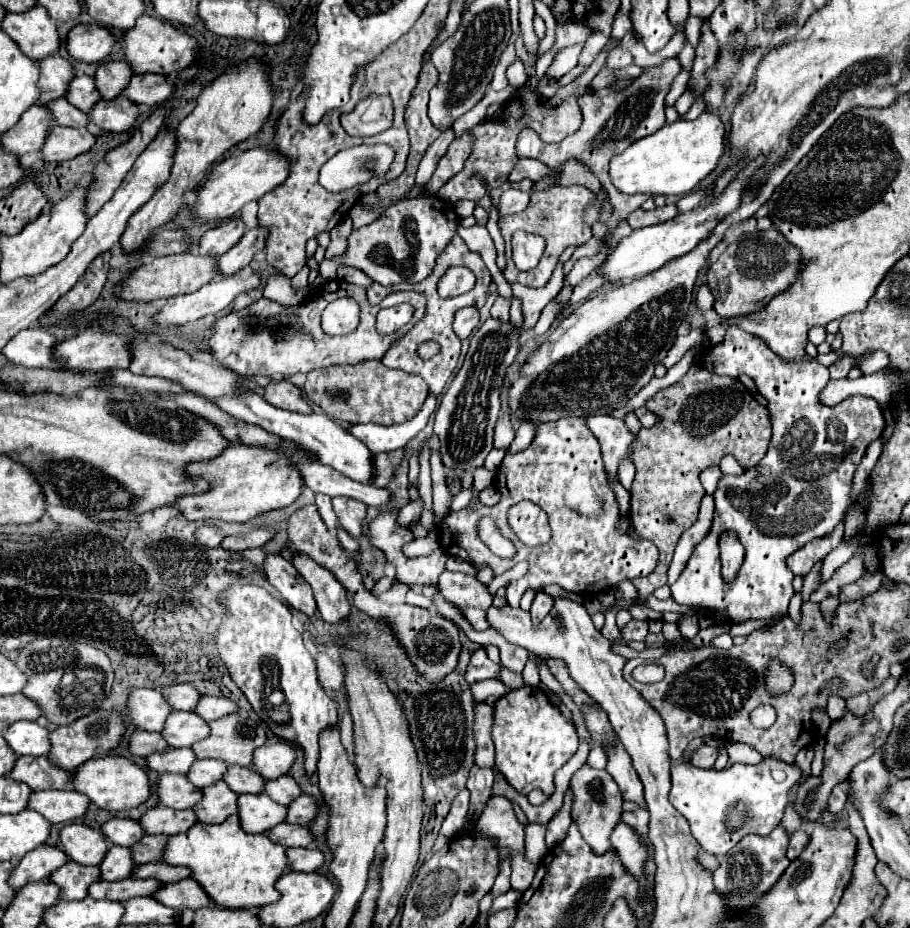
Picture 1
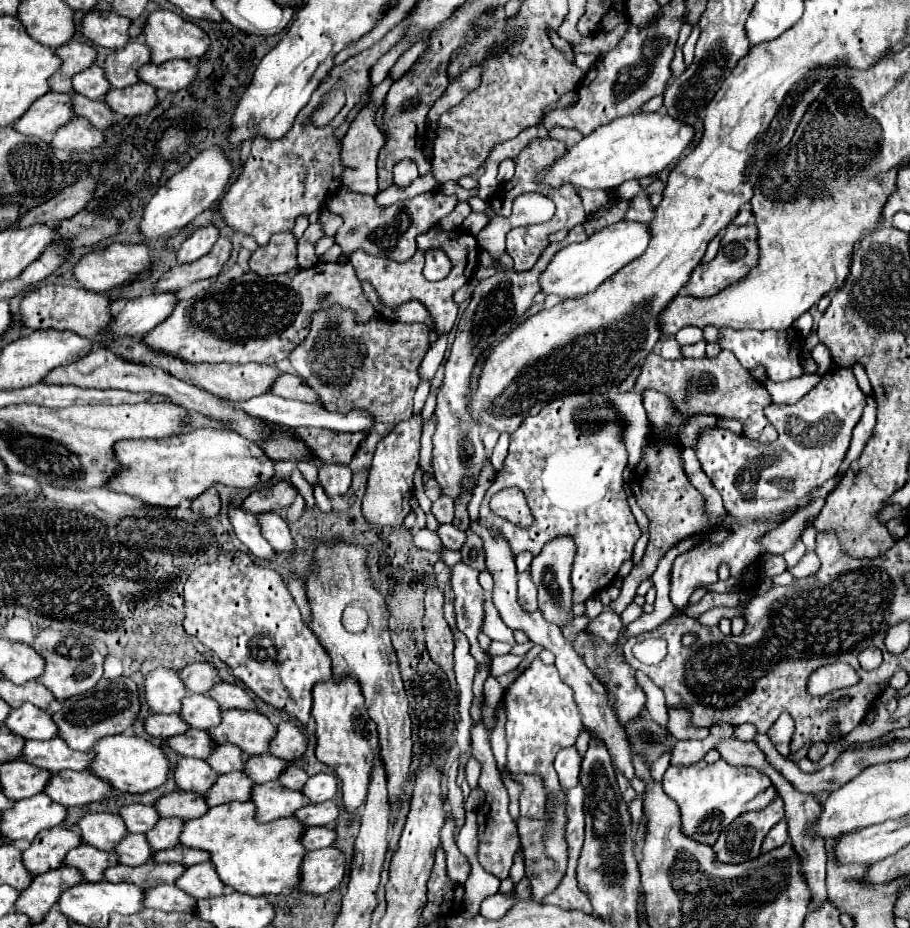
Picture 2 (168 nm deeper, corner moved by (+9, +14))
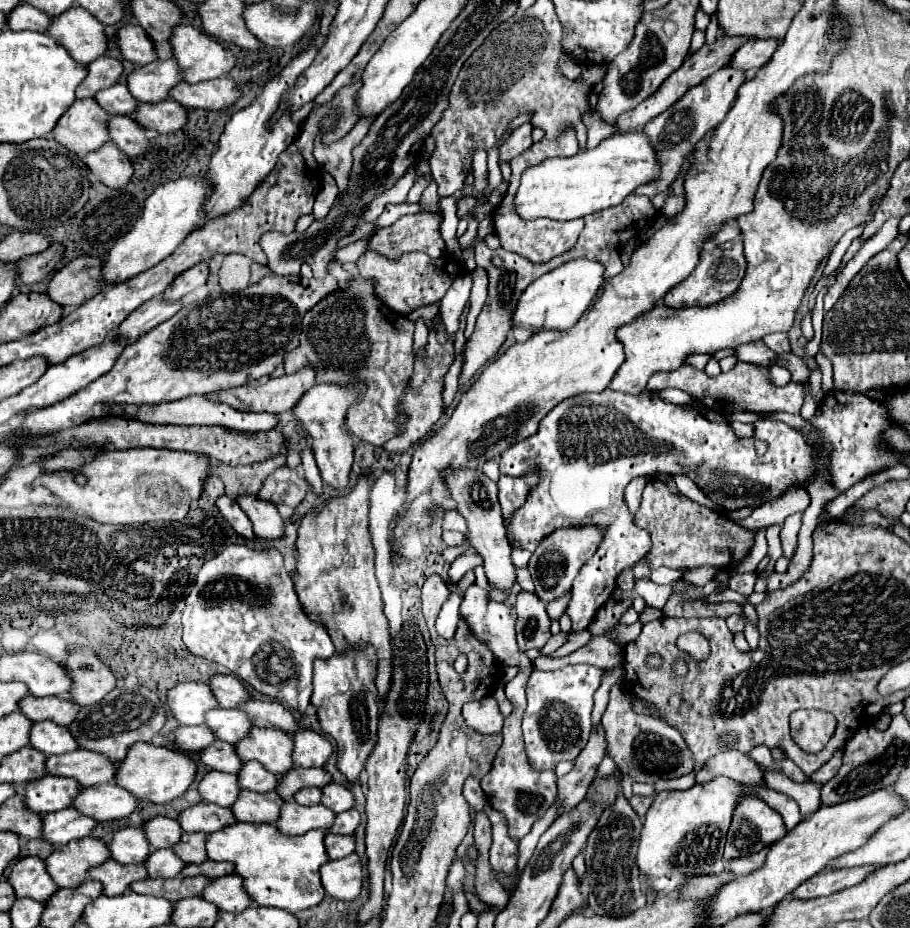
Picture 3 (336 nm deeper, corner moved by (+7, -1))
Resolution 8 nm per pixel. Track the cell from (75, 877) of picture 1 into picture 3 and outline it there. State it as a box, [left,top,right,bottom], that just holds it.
[87,860,147,896]

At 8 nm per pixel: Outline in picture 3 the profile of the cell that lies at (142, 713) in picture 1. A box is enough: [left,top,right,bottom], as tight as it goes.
[165,682,217,724]

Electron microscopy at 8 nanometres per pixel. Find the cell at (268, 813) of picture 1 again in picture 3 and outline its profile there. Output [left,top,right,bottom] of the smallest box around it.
[275,802,335,836]

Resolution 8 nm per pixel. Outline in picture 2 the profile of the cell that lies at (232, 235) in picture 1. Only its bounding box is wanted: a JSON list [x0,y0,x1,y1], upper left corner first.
[177,225,219,263]

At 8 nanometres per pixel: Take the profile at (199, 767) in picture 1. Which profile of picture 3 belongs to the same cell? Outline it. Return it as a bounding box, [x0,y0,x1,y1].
[237,760,277,792]

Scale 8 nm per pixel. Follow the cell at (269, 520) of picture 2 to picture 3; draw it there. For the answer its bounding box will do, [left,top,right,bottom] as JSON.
[239,496,285,542]

